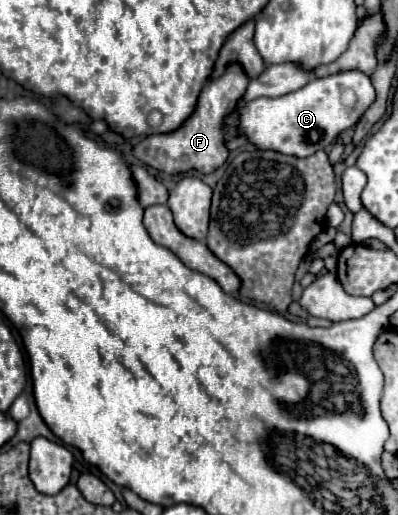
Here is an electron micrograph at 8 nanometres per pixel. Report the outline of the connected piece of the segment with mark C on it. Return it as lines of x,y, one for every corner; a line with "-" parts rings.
351,70
327,78
315,78
299,92
291,92
279,98
261,96
247,102
239,110
239,128
257,148
303,158
333,144
339,134
353,128
373,102
375,88
371,78
363,72

